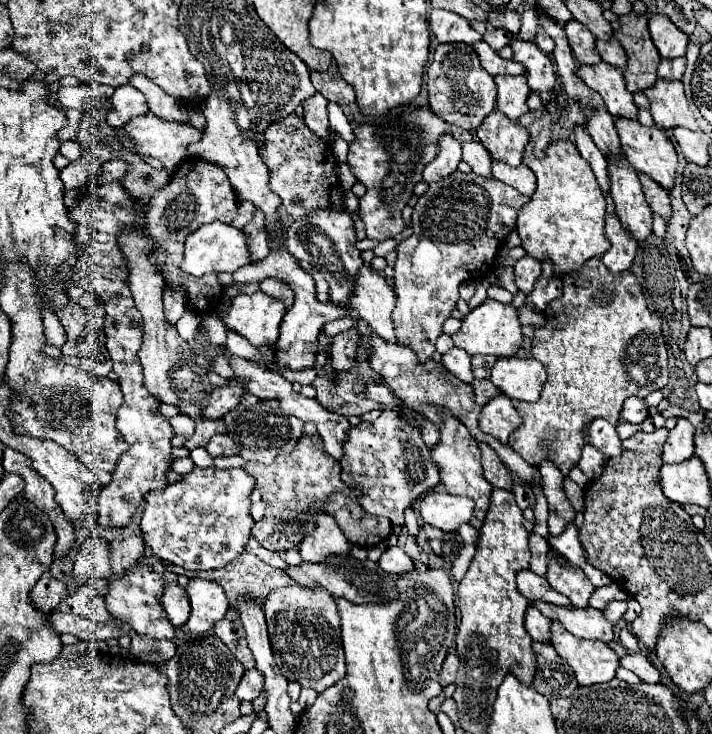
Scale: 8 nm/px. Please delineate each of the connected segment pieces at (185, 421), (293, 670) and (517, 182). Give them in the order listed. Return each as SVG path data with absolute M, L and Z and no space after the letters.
M185 414L176 415L176 435L190 437L194 433L194 419Z
M300 585L280 587L266 597L264 613L276 665L288 681L296 681L302 687L312 687L322 693L344 677L346 667L340 639L340 617L334 597L328 595L328 591Z
M494 161L492 163L492 177L496 177L498 181L518 189L522 195L532 195L534 189L536 189L536 177L532 175L532 169L530 167L508 167L506 163L500 163L500 161Z

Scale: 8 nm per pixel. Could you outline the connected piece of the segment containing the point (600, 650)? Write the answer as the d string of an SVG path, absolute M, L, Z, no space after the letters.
M552 621L550 643L556 653L574 669L580 685L596 685L614 679L618 669L618 655L602 641L578 639L564 631L560 623Z

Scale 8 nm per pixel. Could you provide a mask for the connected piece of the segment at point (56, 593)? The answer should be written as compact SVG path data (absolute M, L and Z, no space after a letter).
M46 573L46 575L34 585L34 589L30 591L30 597L32 597L34 605L36 605L38 609L46 611L46 613L52 613L66 595L68 595L66 585L64 585L62 581L58 581L58 579L54 579L54 577L48 575L48 573Z

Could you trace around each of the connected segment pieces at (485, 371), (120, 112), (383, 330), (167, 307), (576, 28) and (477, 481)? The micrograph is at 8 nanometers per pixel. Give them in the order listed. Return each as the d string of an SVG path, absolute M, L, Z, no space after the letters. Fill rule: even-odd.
M476 355L472 357L472 371L474 371L474 377L482 379L482 377L490 377L490 369L494 365L496 357L494 355Z
M128 83L114 91L112 105L114 107L106 117L110 127L124 127L124 123L128 123L132 117L148 113L146 97L136 87L132 87Z
M364 265L358 271L358 279L350 303L354 311L360 315L360 319L364 319L382 339L398 343L396 329L392 323L396 293L378 271L370 269L368 265Z
M164 291L164 315L166 315L166 321L176 325L176 321L184 315L186 311L186 299L182 293L176 293L176 291Z
M570 19L564 25L564 31L572 47L572 53L580 65L594 65L600 61L600 55L594 45L594 35L588 31L588 27L584 27L582 23L576 23L576 19Z
M448 415L448 419L444 419L444 427L440 427L440 441L430 449L430 455L440 469L440 479L442 479L442 485L446 487L446 491L452 495L466 495L474 501L474 517L470 523L476 529L480 529L489 509L493 487L484 479L476 439L472 439L472 435L468 435L468 429L458 419L452 419L452 415Z

